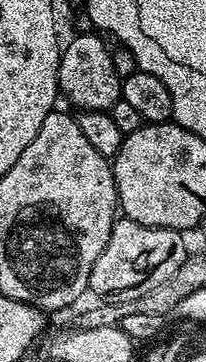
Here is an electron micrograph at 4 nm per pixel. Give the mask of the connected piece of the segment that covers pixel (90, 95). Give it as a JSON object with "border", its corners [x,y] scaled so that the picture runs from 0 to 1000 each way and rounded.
{"border":[[[456,86],[379,91],[325,124],[316,116],[282,160],[282,251],[364,290],[364,304],[505,312],[592,276],[592,215],[553,182],[553,149],[490,108]]]}

